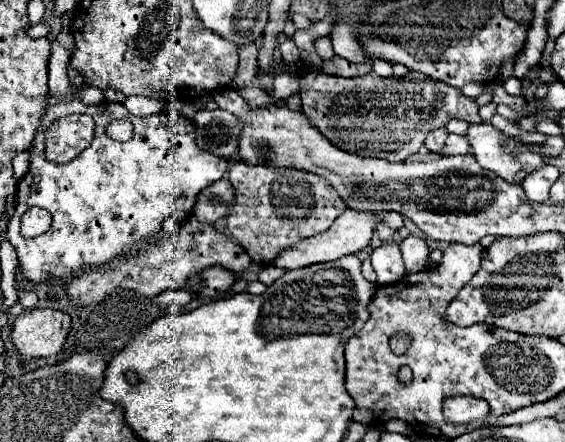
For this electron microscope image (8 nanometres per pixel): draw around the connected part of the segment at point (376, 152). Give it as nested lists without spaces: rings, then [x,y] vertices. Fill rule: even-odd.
[[[308,72],[300,78],[300,96],[302,112],[310,118],[312,126],[340,150],[360,156],[382,156],[386,160],[406,160],[416,154],[426,134],[446,126],[452,118],[470,124],[480,120],[476,100],[466,98],[458,88],[440,80],[436,84],[420,84],[418,72],[410,72],[404,78],[380,78],[374,72],[358,78]]]

